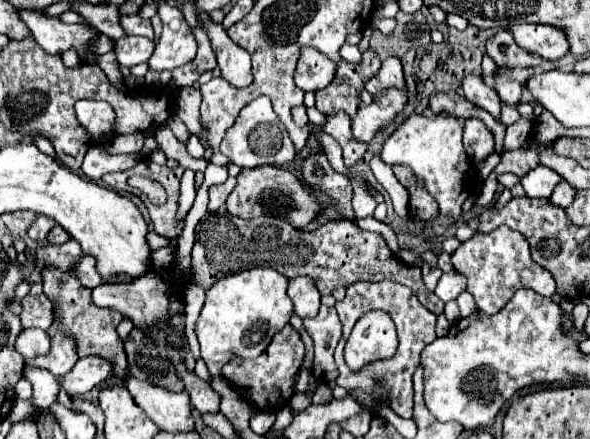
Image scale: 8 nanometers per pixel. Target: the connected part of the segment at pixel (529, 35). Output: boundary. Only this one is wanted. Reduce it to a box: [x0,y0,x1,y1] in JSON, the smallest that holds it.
[509,24,569,60]

